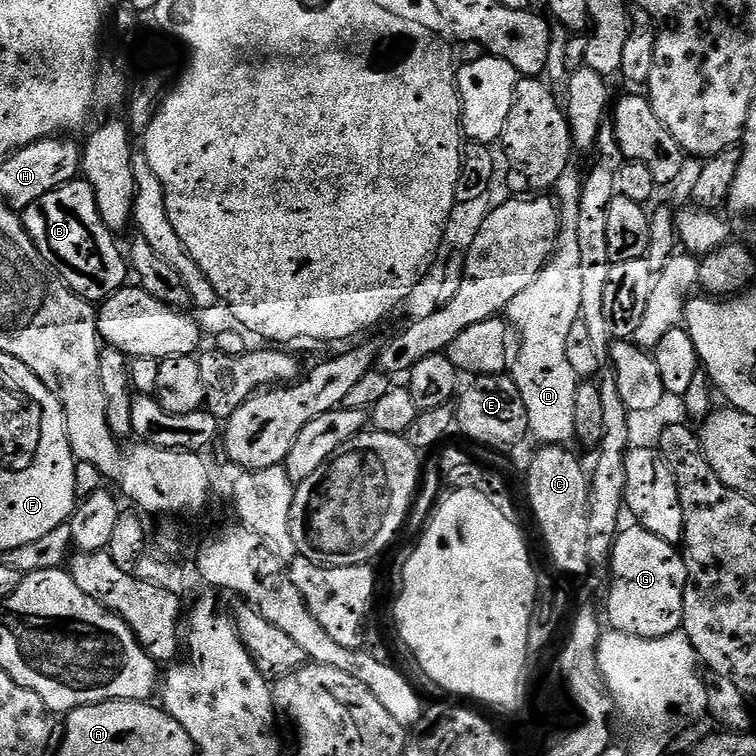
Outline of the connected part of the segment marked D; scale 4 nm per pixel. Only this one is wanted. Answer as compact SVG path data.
M573 159L562 170L555 183L554 198L559 210L559 230L556 234L555 253L548 260L538 278L505 308L507 323L520 336L518 358L513 361L510 375L518 386L526 406L528 431L544 446L564 446L575 439L575 395L580 383L570 362L567 361L566 343L574 322L580 319L583 291L581 251L579 251L578 219L584 168Z

